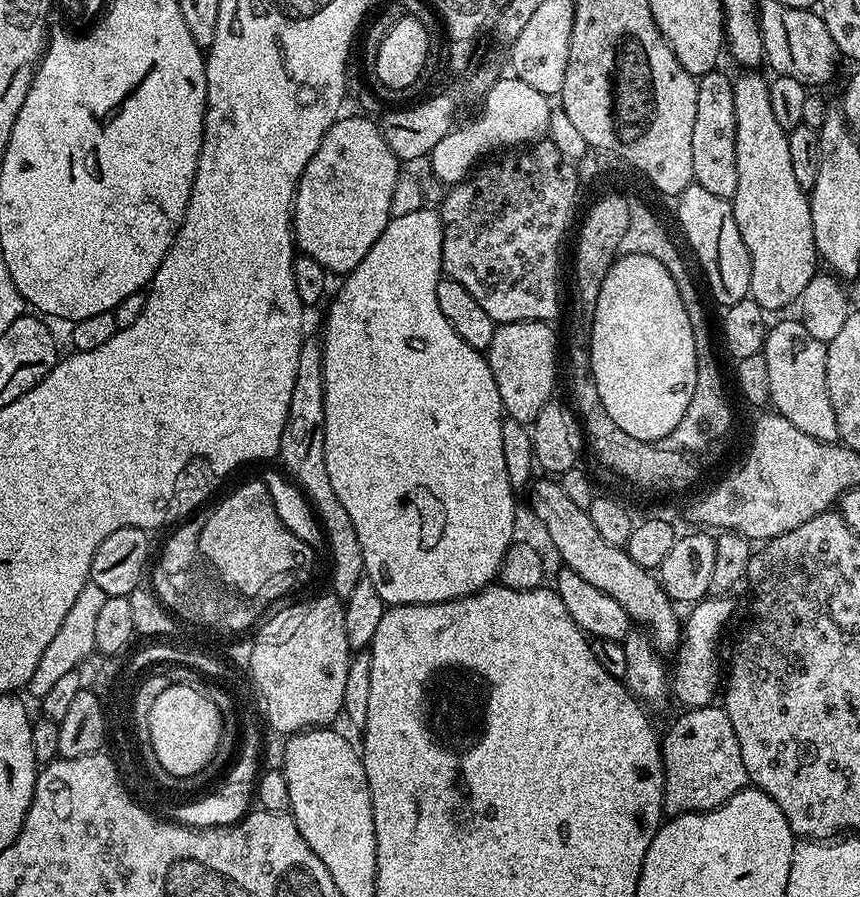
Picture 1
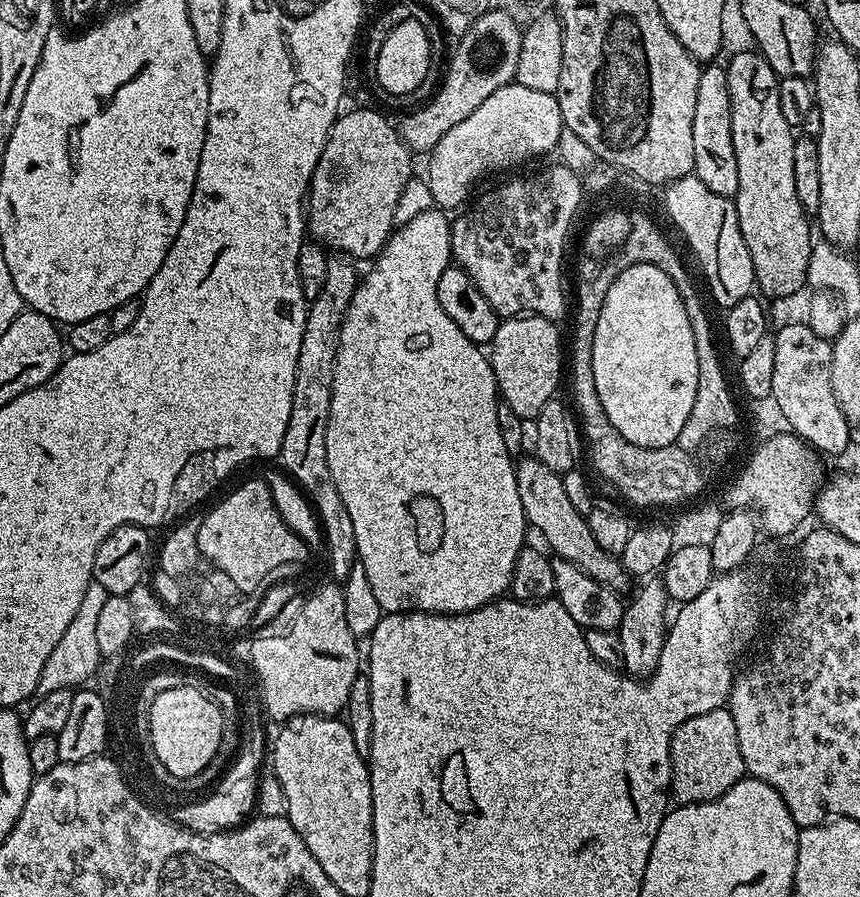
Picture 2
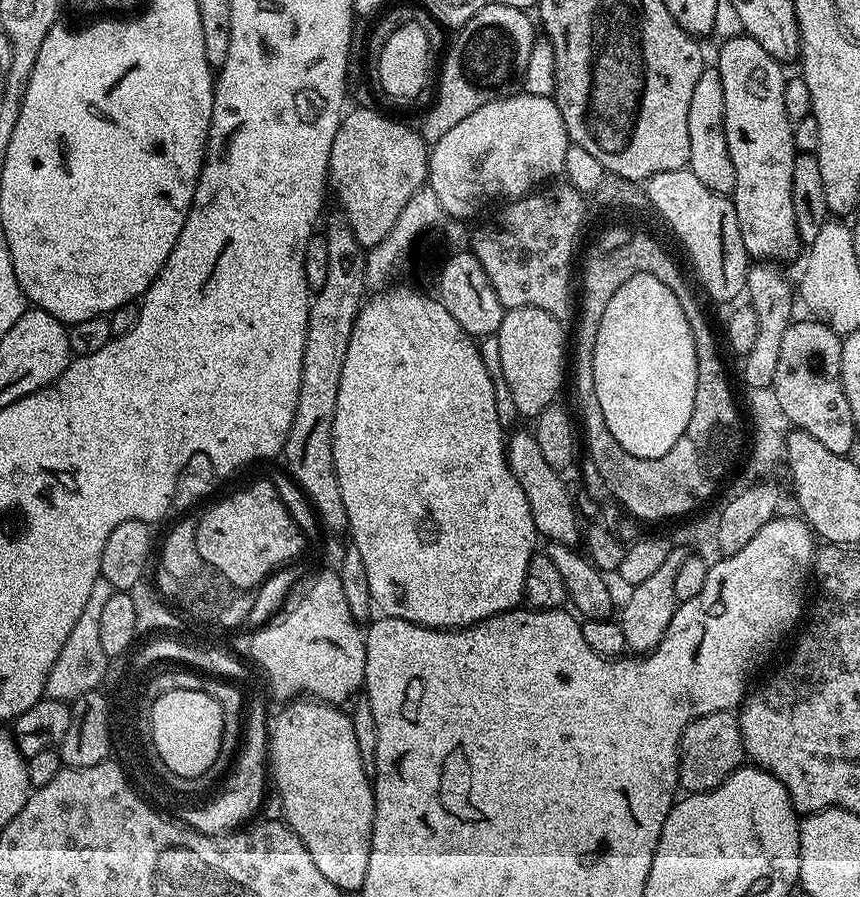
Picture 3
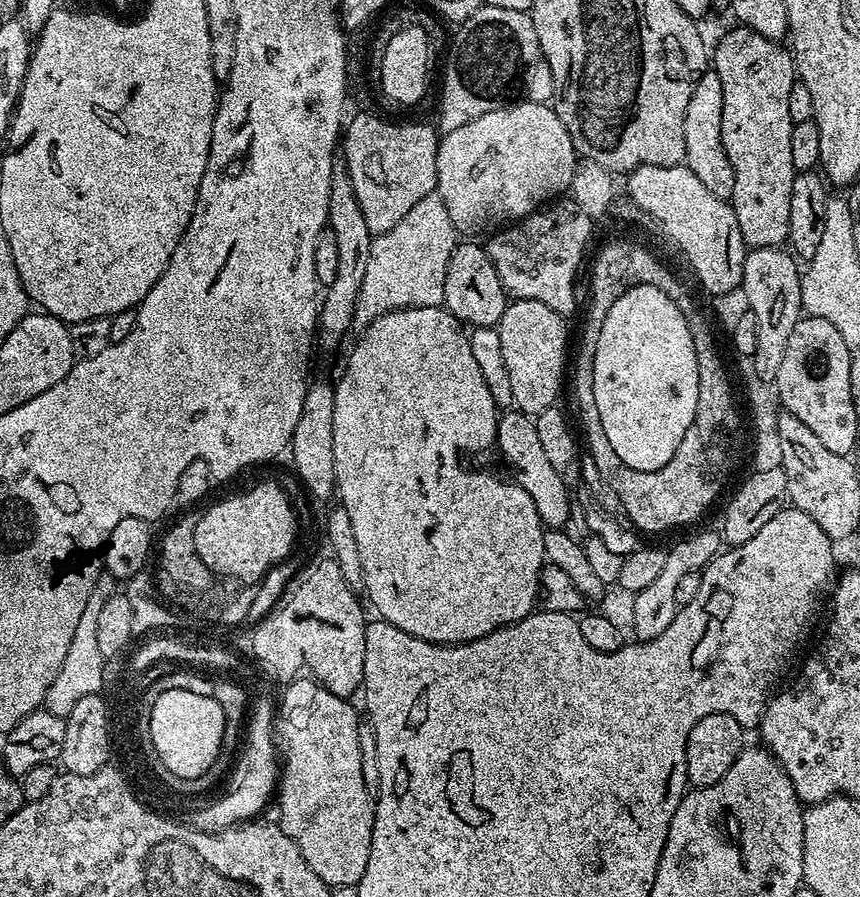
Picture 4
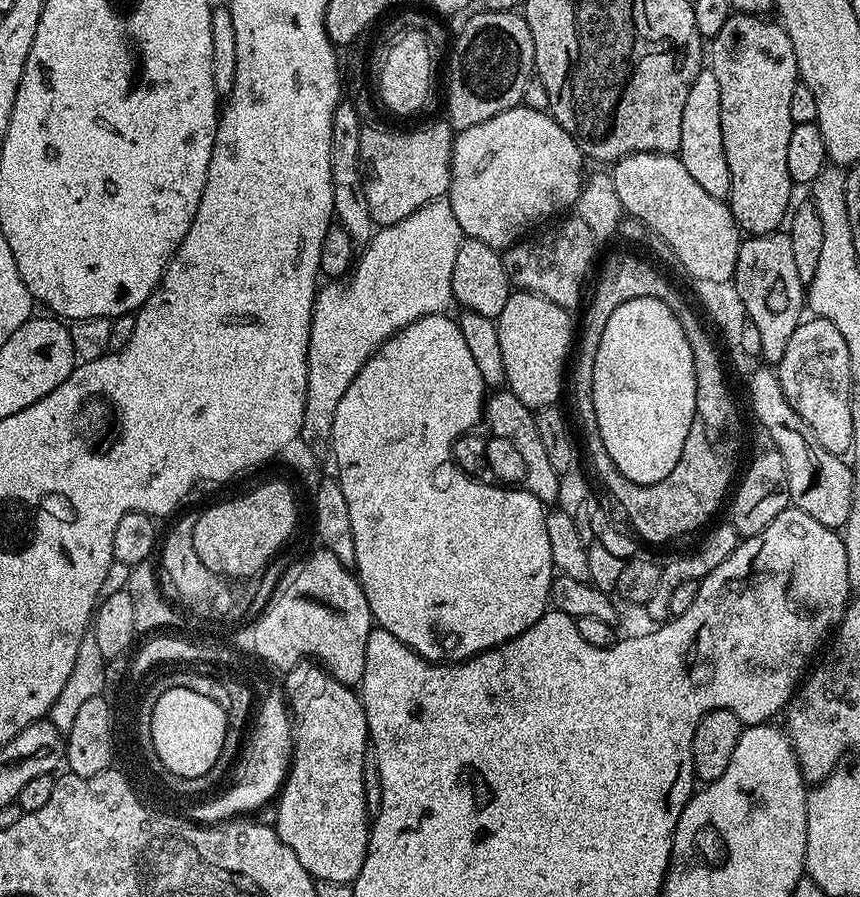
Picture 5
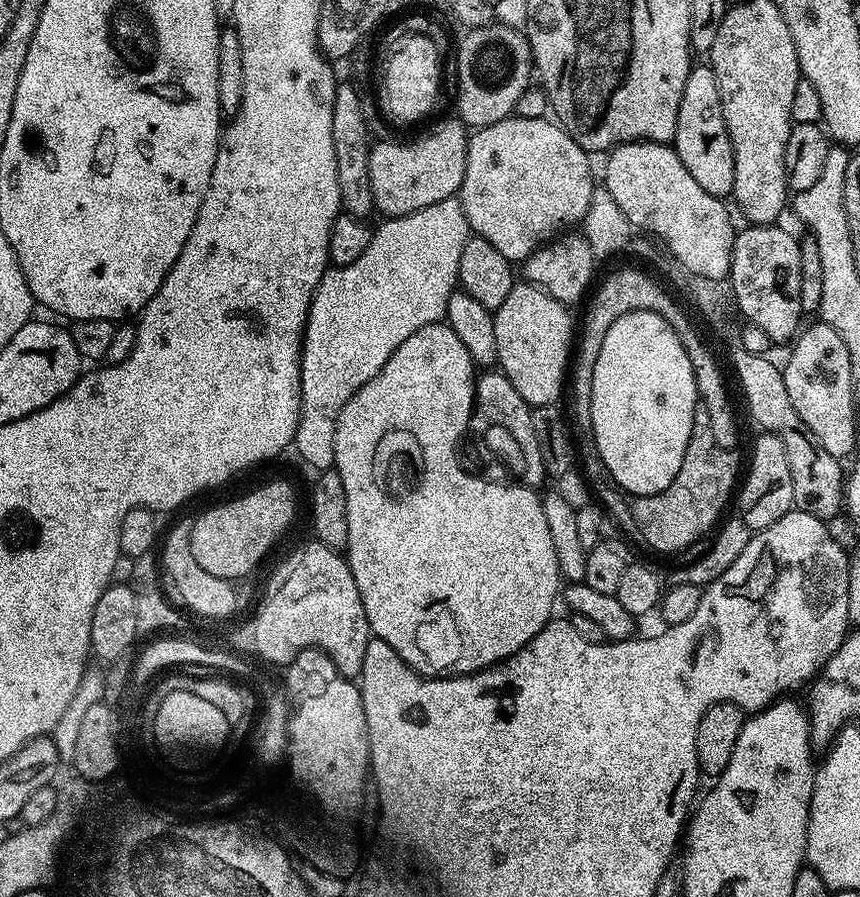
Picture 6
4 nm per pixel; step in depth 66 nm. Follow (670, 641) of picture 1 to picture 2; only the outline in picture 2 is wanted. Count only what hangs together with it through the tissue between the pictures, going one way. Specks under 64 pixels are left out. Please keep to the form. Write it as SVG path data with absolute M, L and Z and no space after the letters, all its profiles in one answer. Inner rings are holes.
M528 454L525 460L517 459L515 466L518 498L522 498L524 517L533 529L540 531L541 538L549 544L547 547L553 553L556 551L555 555L559 559L574 562L578 570L590 574L590 578L602 582L607 588L623 589L624 580L626 581L624 565L617 557L602 550L598 542L594 542L594 534L590 534L585 513L574 510L570 498L566 498L563 475L550 470L550 466L546 466L532 454Z

